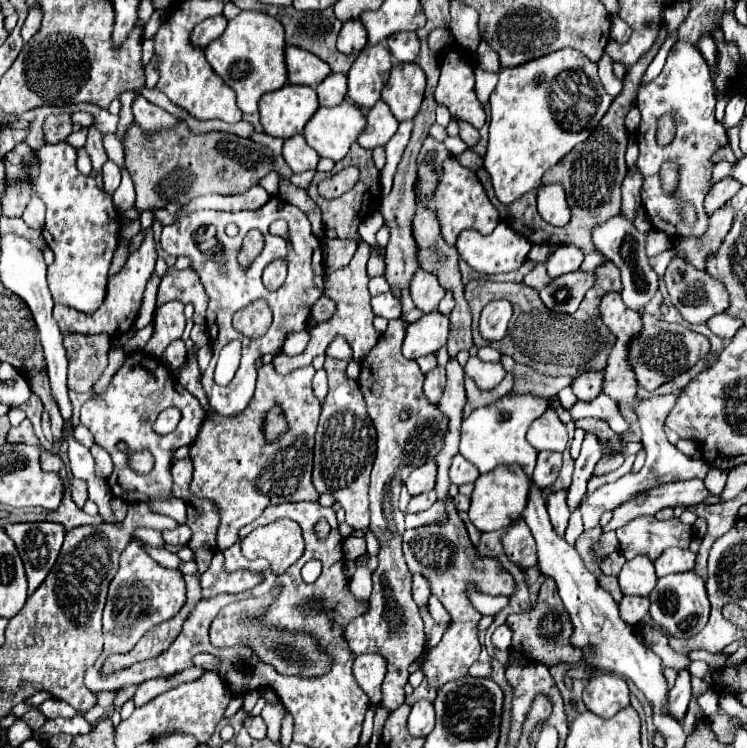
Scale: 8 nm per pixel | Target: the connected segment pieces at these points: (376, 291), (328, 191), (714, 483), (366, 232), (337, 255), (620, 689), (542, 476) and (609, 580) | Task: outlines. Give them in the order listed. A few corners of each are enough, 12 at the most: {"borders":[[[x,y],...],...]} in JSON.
{"borders":[[[384,276],[373,277],[369,281],[372,297],[390,289]],[[344,167],[318,185],[326,199],[340,197],[358,183],[360,169]],[[710,469],[704,483],[712,495],[720,495],[726,469]],[[372,211],[358,227],[360,237],[378,247],[376,231],[384,225],[380,211]],[[324,239],[328,271],[346,267],[356,239]],[[602,673],[584,687],[584,705],[602,719],[630,705],[622,677]],[[540,451],[532,481],[546,489],[558,479],[562,453]],[[602,575],[598,581],[620,603],[624,595],[616,577]]]}

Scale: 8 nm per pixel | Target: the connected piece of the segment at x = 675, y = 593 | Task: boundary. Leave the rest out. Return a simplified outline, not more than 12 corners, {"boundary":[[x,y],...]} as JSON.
{"boundary":[[694,571],[660,577],[650,617],[688,639],[710,615]]}

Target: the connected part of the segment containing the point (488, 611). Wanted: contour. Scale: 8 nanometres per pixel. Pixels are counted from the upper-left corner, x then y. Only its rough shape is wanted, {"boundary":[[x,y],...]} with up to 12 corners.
{"boundary":[[470,591],[474,607],[482,615],[496,615],[510,597],[490,597]]}

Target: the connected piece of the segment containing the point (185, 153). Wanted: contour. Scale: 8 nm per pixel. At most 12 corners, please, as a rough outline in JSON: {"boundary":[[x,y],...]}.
{"boundary":[[184,121],[124,137],[136,209],[236,195],[276,171],[280,197],[322,241],[310,195],[284,157],[230,133]]}

